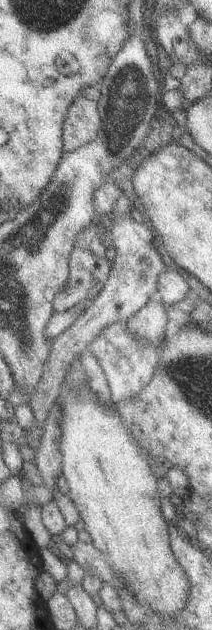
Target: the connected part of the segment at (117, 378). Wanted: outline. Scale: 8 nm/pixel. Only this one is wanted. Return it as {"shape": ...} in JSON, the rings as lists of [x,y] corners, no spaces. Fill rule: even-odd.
{"shape":[[[122,319],[106,325],[86,346],[104,373],[112,404],[130,400],[140,392],[150,380],[157,361],[155,348],[146,339],[131,335],[125,322]]]}

